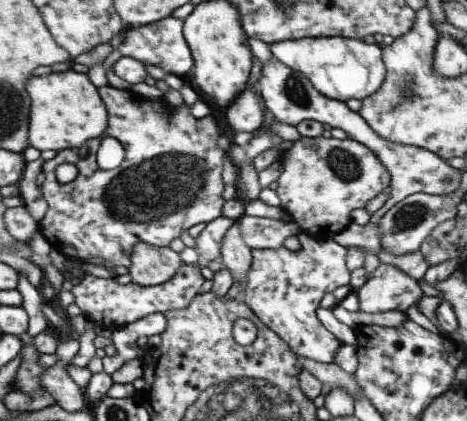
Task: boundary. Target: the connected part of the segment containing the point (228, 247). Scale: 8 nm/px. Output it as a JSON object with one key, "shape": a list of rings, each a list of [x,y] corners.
{"shape":[[[240,222],[235,223],[226,231],[221,246],[222,262],[233,276],[233,280],[246,280],[250,263],[253,262],[251,248],[244,242],[240,234]]]}

